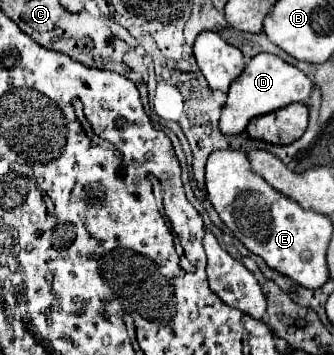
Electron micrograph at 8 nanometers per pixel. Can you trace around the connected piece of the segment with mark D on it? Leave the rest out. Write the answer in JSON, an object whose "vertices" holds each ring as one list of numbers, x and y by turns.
{"vertices":[[259,53,245,65,243,73,231,83,219,127,225,135,243,133,247,123,253,117,277,111,277,109,287,107,291,103,305,103,307,105,311,91,313,91,313,81,303,71,299,71,297,67,285,63,277,55]]}

